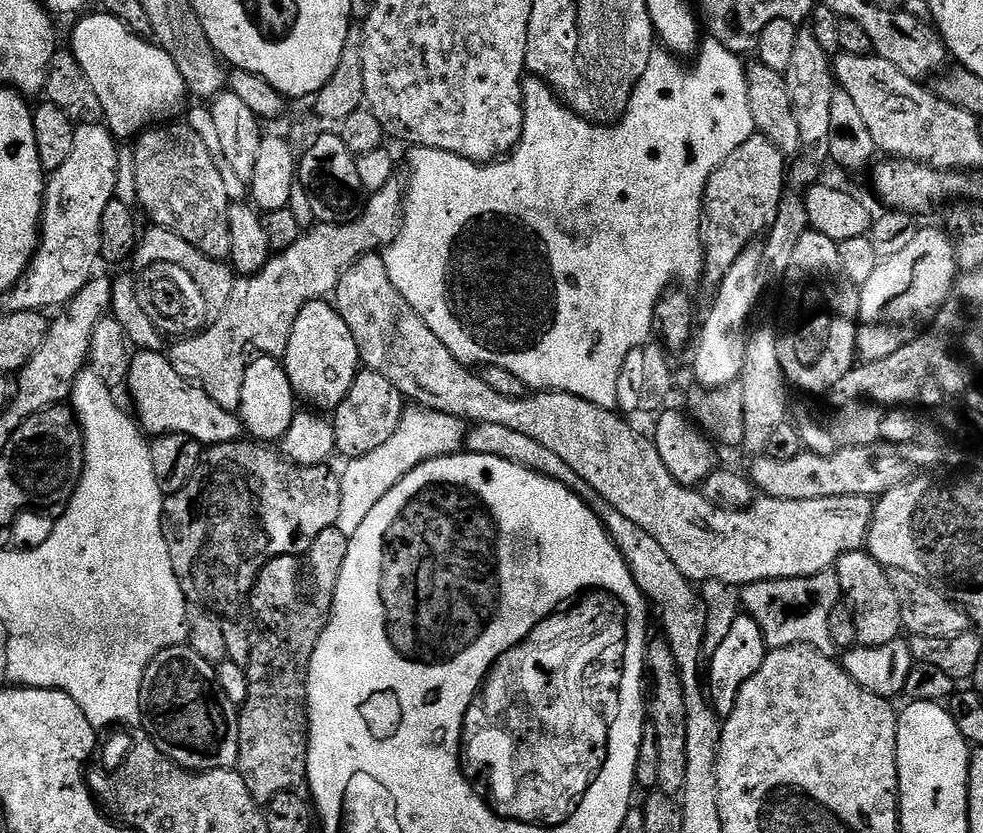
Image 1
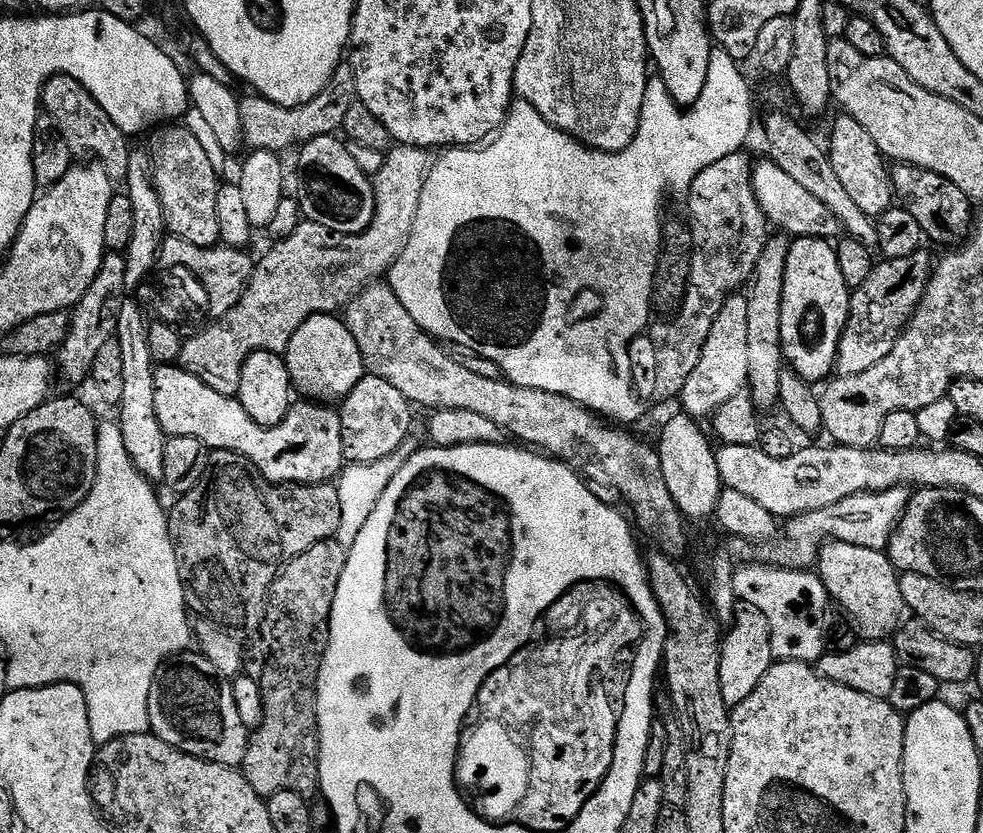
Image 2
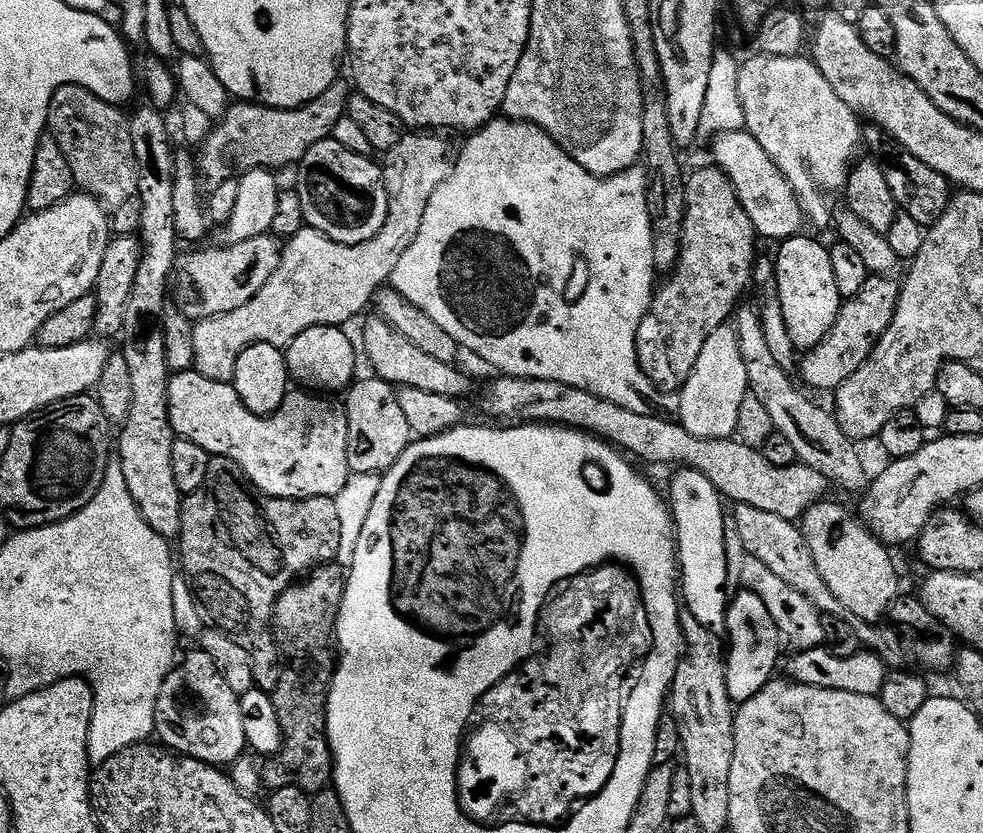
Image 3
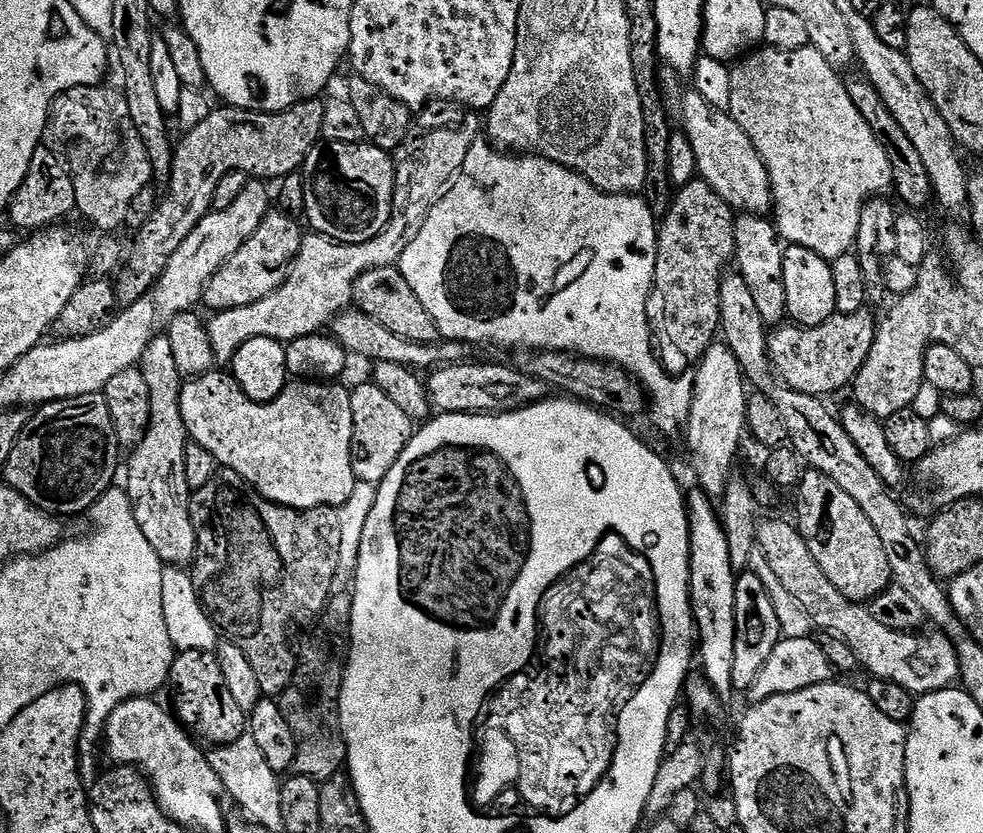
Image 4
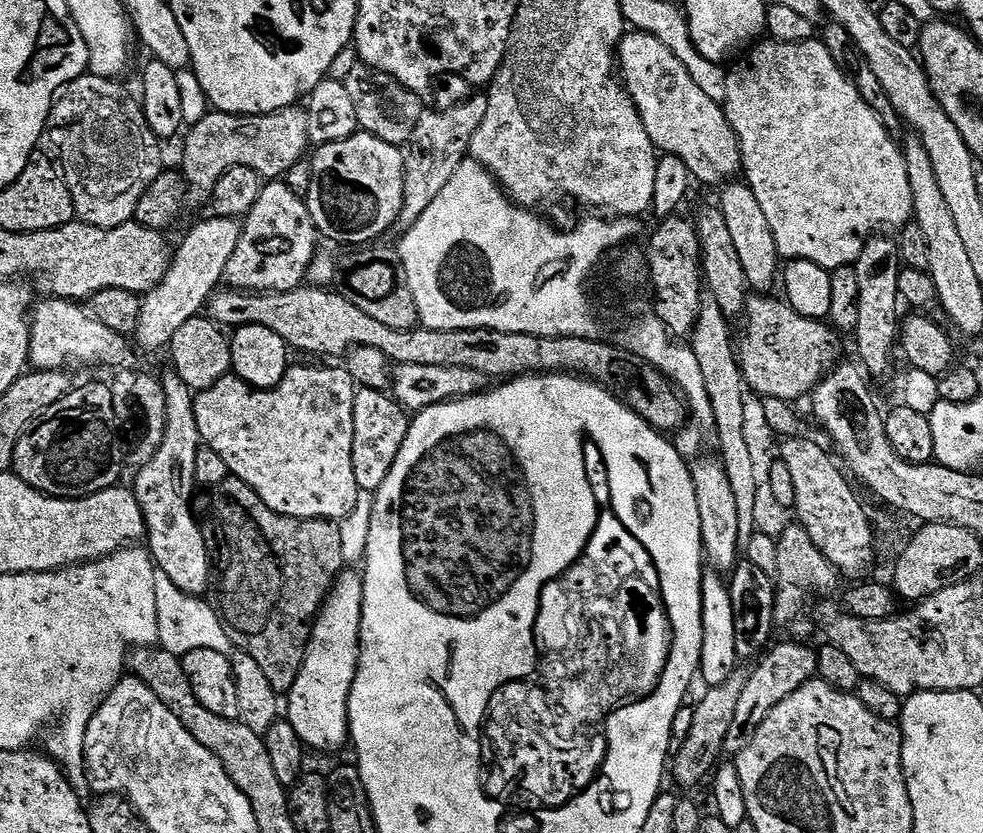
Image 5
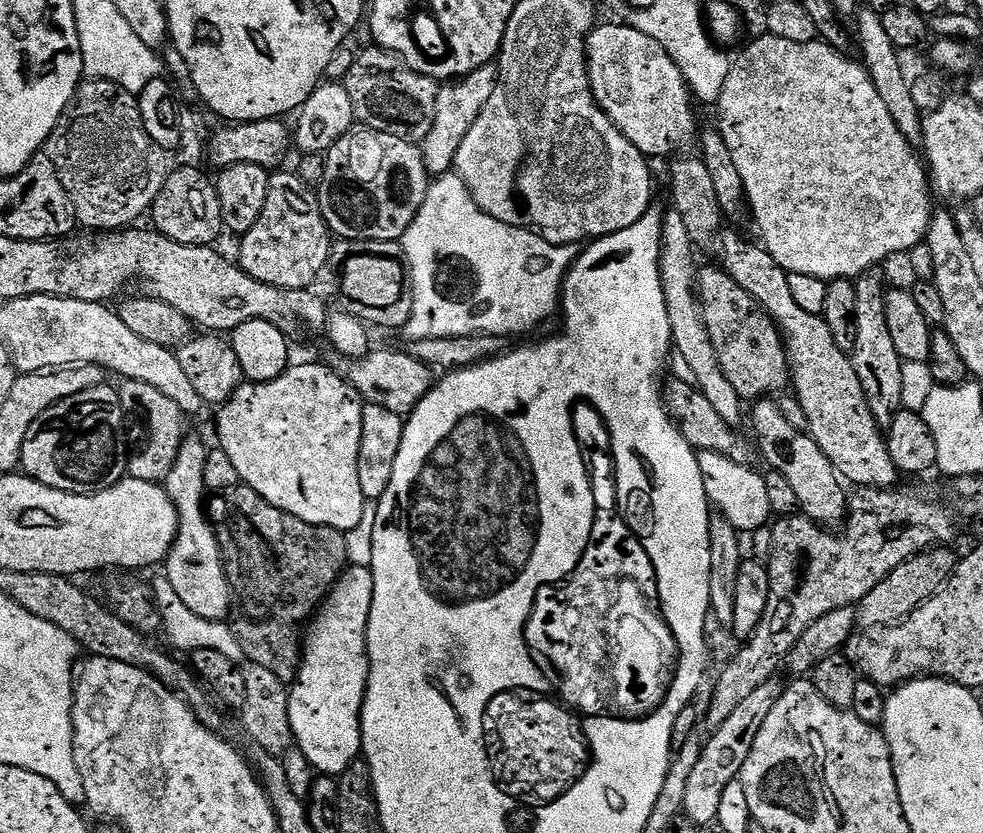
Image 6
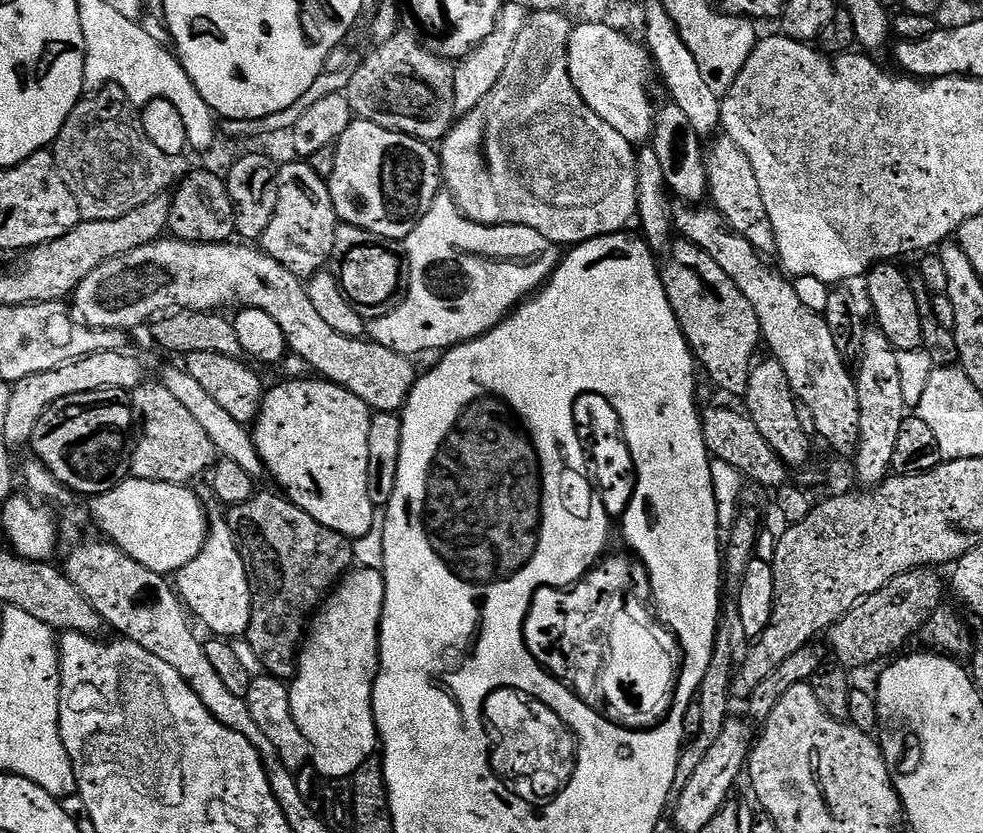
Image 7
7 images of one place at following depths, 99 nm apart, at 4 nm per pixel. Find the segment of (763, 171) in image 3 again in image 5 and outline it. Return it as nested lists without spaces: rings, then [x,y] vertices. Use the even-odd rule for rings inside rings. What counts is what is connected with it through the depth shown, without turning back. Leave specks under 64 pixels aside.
[[[629,31],[620,41],[618,72],[650,142],[663,155],[677,156],[686,162],[693,181],[720,186],[741,171],[740,144],[723,107],[703,93],[702,86],[690,78],[688,68],[682,66],[680,59],[657,36]]]

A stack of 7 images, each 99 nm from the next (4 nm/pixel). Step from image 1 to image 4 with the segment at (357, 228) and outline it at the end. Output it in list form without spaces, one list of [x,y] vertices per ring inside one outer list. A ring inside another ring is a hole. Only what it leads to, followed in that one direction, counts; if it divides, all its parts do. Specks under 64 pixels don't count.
[[[468,114],[464,124],[457,128],[436,128],[433,132],[424,132],[421,136],[409,135],[408,139],[396,149],[394,163],[396,165],[396,185],[394,186],[394,198],[392,199],[392,213],[388,224],[378,233],[374,239],[367,240],[361,244],[342,244],[339,240],[329,240],[327,236],[319,234],[308,234],[301,239],[300,249],[294,259],[292,266],[288,269],[288,276],[266,298],[258,298],[250,306],[238,306],[234,310],[218,312],[207,321],[210,346],[214,348],[216,364],[220,366],[231,365],[234,354],[250,338],[270,338],[281,342],[291,342],[303,336],[317,335],[321,330],[327,329],[332,321],[345,311],[353,303],[352,291],[362,274],[366,270],[375,268],[390,268],[399,265],[402,254],[406,254],[406,246],[422,234],[422,226],[426,226],[428,211],[448,193],[454,186],[456,177],[459,176],[466,154],[470,154],[470,146],[478,138],[479,130],[482,128],[482,120],[476,114]]]

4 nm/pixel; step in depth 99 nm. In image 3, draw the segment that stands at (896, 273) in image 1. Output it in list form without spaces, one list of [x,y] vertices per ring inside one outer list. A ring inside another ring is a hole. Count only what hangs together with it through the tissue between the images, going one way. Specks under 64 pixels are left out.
[[[869,275],[866,286],[862,286],[862,290],[854,298],[841,303],[840,313],[830,334],[826,334],[826,338],[818,342],[818,346],[807,349],[799,361],[798,376],[809,384],[809,389],[817,388],[820,392],[831,393],[868,361],[872,349],[880,341],[882,334],[886,334],[894,318],[900,289],[901,285],[891,276]]]

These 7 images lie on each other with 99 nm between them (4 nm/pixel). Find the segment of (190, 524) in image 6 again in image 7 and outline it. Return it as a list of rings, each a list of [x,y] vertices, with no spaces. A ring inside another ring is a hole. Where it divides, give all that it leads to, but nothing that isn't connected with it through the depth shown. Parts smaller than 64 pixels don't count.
[[[209,503],[206,508],[208,517],[208,537],[202,550],[180,572],[175,573],[174,587],[187,611],[197,621],[201,620],[216,638],[240,638],[250,626],[252,595],[248,571],[242,562],[240,547],[236,545],[236,535],[230,530],[226,512],[219,503]]]

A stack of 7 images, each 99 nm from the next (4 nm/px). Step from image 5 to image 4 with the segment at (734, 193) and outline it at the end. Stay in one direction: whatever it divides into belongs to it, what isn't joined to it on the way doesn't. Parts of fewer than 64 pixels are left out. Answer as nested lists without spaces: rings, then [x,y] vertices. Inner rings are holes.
[[[740,214],[736,218],[734,230],[736,243],[735,267],[740,277],[750,289],[758,311],[762,313],[762,320],[769,328],[779,327],[788,316],[786,306],[786,274],[784,273],[784,250],[780,233],[776,231],[775,223],[768,216],[753,216]]]

